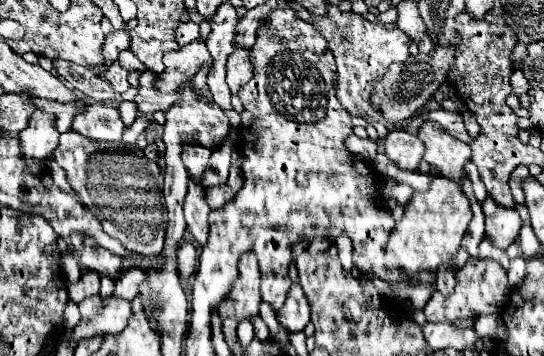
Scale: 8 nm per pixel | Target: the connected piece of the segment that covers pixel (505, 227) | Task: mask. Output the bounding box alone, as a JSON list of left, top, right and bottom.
[482,197,520,249]

